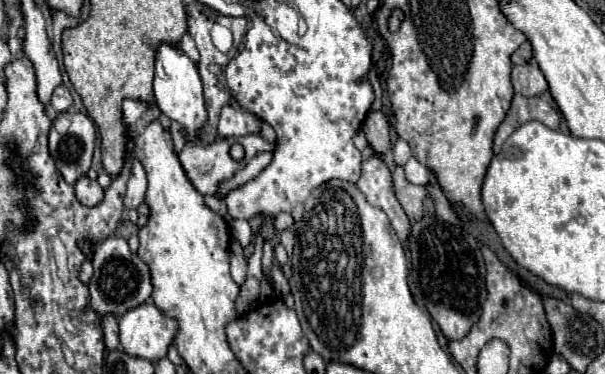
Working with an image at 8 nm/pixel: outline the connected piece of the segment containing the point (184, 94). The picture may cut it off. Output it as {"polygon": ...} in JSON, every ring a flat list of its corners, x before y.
{"polygon":[[163,43,157,49,153,91,155,91,155,101,157,101,157,105,161,109,161,113,181,125,187,141,195,141,199,137,199,131,207,123,207,109,205,109,205,99,203,99,199,71,179,47]]}

